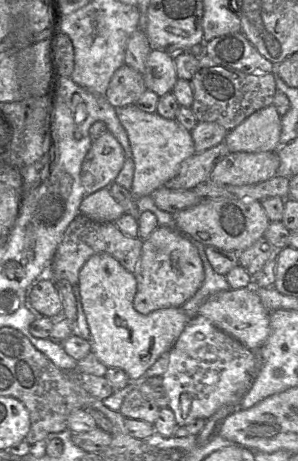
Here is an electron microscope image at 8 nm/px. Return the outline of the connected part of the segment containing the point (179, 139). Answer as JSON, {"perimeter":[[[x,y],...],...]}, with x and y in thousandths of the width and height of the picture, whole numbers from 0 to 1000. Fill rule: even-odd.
{"perimeter":[[[453,228],[393,236],[393,252],[416,275],[443,325],[453,356],[440,421],[453,432],[503,425],[513,414],[587,384],[611,351],[654,334],[641,284],[617,278],[587,258],[557,258],[523,243],[497,245]]]}

